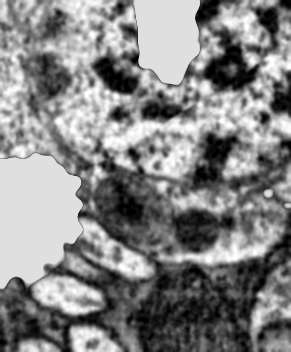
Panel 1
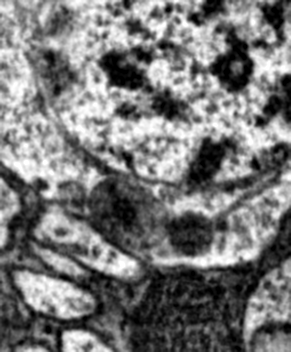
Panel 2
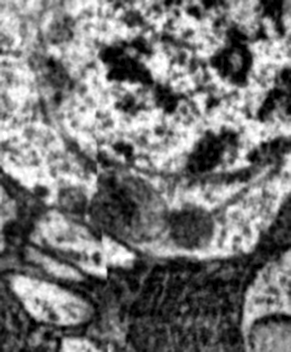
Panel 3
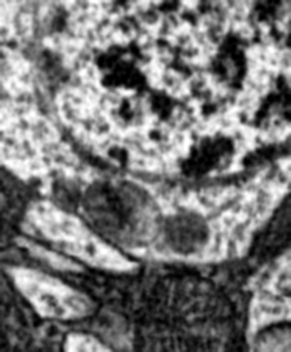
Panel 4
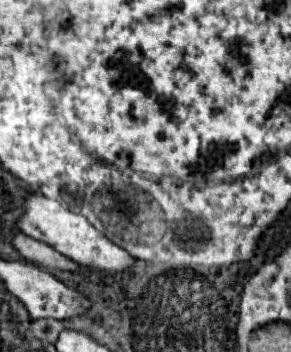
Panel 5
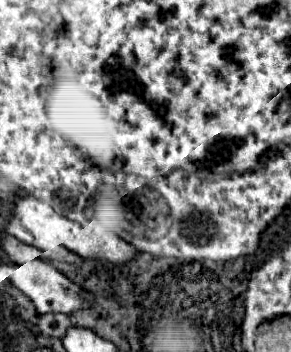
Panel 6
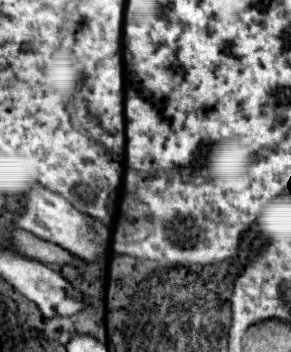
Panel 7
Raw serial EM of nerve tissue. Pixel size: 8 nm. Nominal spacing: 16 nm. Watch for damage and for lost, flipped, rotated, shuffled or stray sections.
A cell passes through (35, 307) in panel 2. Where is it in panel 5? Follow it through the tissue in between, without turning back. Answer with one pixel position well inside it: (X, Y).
(45, 297)

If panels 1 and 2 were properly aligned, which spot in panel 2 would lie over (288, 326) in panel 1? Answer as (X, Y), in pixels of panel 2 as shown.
(282, 330)

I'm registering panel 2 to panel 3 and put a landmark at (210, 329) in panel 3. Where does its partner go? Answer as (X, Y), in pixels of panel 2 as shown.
(210, 336)

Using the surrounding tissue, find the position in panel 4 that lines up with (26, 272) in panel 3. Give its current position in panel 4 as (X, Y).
(32, 267)

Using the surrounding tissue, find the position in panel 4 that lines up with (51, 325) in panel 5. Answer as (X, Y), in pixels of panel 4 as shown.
(57, 327)

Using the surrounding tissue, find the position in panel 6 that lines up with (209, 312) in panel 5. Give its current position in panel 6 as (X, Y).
(216, 307)

